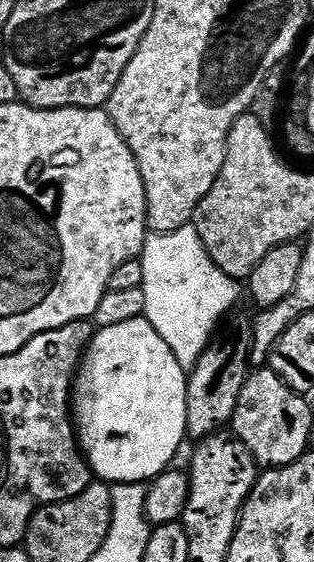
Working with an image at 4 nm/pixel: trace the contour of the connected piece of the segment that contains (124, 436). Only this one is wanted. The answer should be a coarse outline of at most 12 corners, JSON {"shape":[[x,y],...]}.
{"shape":[[145,316],[95,333],[72,421],[107,484],[186,433],[187,371]]}

